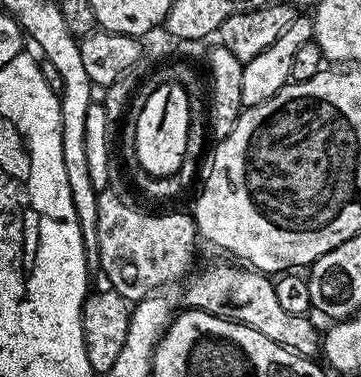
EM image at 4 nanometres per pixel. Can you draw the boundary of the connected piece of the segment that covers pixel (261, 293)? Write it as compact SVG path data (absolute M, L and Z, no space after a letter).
M237 262L229 263L233 264L213 264L206 272L199 273L185 292L186 305L251 326L251 330L259 330L263 338L271 338L271 342L295 354L306 358L316 357L322 351L323 336L320 331L317 333L316 326L309 321L310 317L287 314L275 295L274 281L266 273Z

